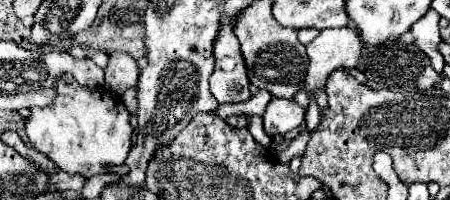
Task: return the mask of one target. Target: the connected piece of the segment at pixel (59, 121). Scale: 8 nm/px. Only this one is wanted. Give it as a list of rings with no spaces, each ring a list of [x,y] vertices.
[[[62,74],[62,78],[58,80],[56,98],[46,108],[32,108],[24,124],[26,124],[26,134],[32,148],[36,148],[46,158],[50,158],[56,164],[56,168],[66,170],[69,174],[80,174],[86,178],[104,174],[108,166],[122,166],[132,146],[130,112],[126,110],[124,102],[108,90],[88,90],[80,86],[70,74]]]

